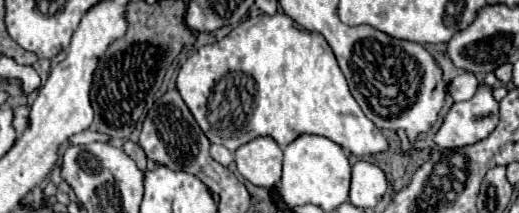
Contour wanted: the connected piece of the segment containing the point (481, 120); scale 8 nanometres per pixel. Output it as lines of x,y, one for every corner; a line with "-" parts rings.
479,85
477,93
469,101
455,103
441,129
435,135
435,143
445,149
457,149
483,141
493,133
499,123
499,103
491,95
491,87

